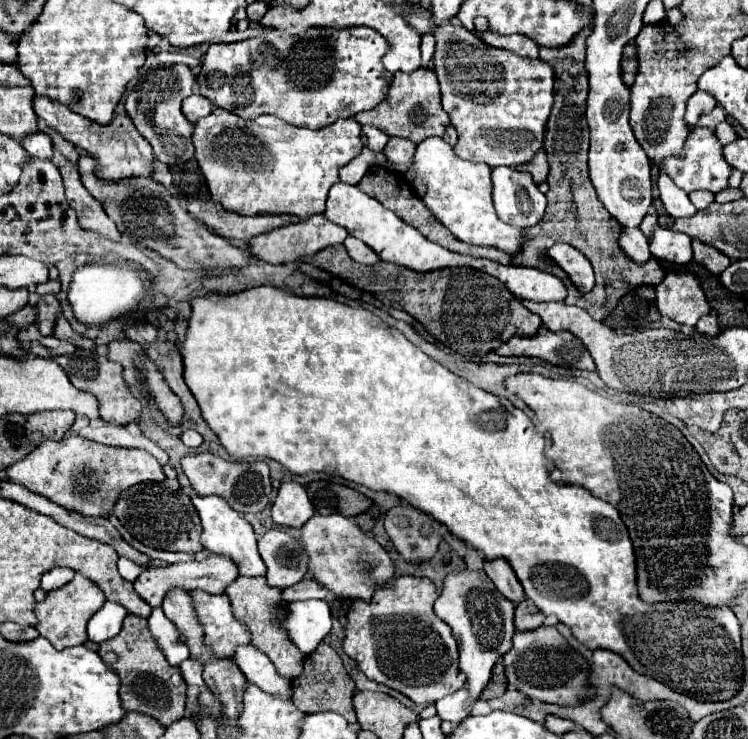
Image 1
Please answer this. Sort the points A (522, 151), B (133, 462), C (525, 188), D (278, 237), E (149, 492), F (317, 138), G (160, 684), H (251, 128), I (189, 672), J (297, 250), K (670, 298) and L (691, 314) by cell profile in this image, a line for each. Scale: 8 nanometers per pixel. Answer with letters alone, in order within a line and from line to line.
A
B
C
D J
E
F H
G
I
K L

